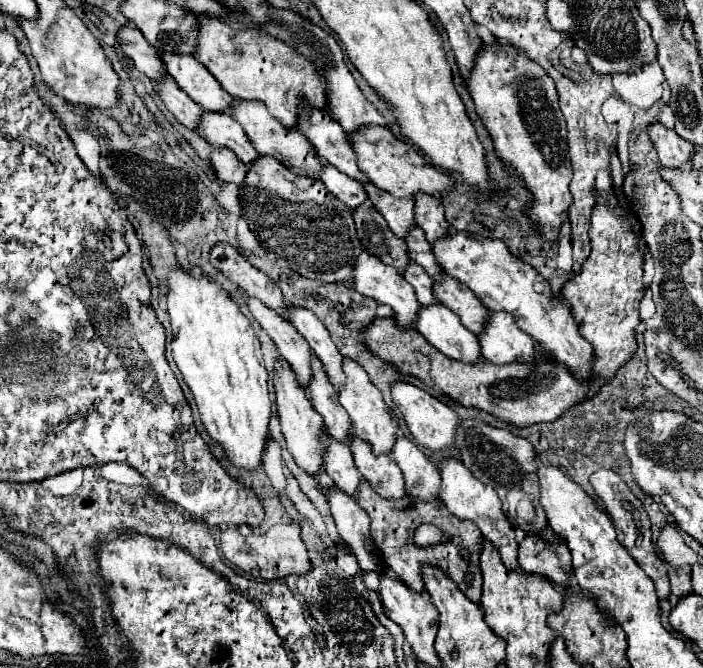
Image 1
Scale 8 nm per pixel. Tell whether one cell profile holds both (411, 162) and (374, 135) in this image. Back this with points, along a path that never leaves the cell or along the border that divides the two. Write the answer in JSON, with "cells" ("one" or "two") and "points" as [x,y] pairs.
{"cells":"one","points":[[390,161],[385,138]]}

